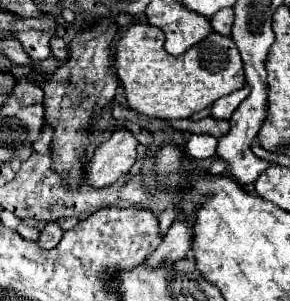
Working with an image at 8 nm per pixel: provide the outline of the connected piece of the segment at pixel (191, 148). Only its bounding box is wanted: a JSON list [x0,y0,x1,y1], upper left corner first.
[184,135,218,161]

